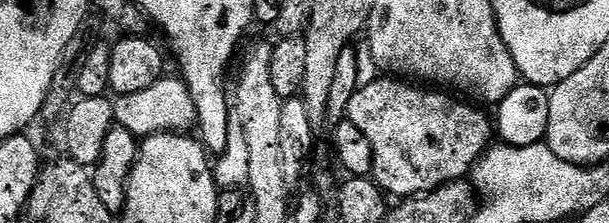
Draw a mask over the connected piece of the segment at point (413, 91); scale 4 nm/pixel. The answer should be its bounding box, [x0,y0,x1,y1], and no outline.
[346,77,496,196]

